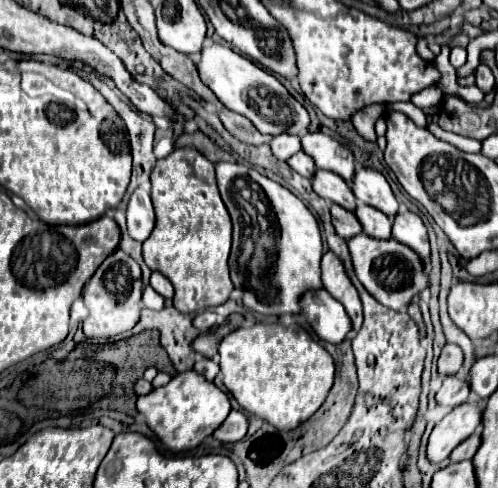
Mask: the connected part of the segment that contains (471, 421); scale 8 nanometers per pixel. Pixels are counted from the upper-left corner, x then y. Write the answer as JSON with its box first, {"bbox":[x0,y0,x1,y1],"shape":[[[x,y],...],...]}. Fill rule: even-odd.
{"bbox":[428,401,482,463],"shape":[[[468,401],[454,407],[430,433],[428,459],[434,463],[444,461],[456,445],[470,437],[482,423],[482,407],[478,401]]]}

